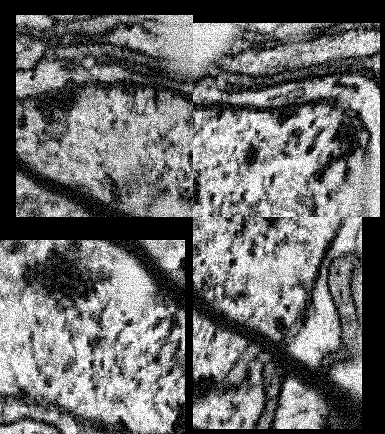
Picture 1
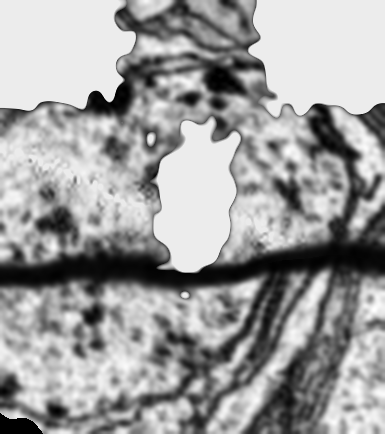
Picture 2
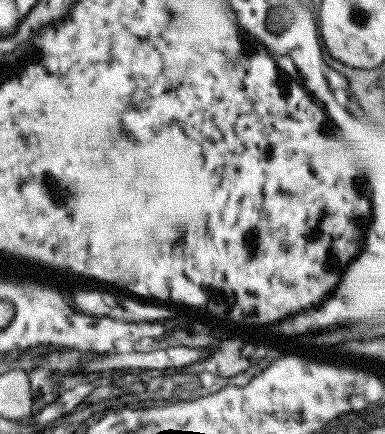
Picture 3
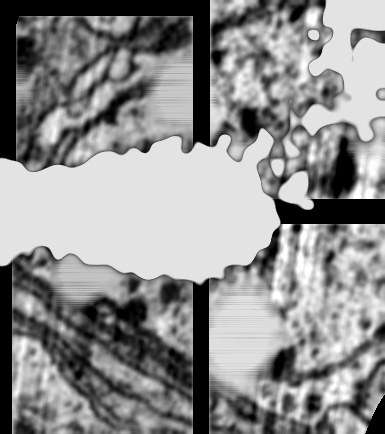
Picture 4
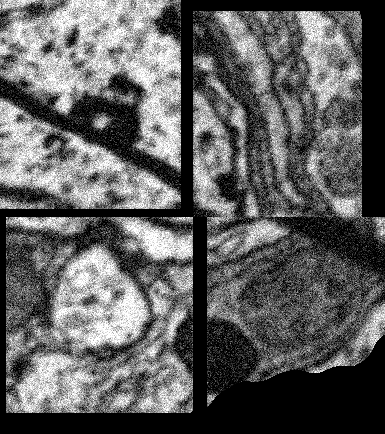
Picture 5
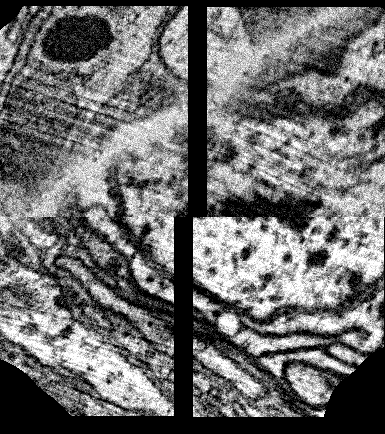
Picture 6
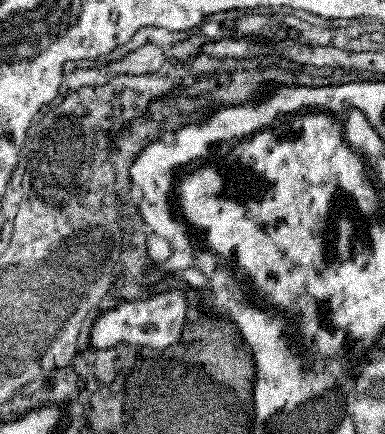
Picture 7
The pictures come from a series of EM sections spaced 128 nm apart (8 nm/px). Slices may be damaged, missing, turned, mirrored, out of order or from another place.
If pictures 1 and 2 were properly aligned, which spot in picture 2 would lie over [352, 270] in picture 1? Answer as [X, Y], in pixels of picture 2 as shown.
[227, 21]

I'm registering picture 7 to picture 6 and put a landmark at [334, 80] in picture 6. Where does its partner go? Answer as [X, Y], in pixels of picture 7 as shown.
[234, 352]

